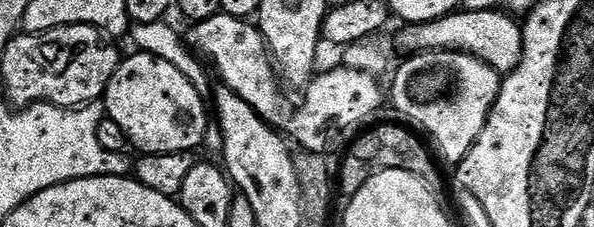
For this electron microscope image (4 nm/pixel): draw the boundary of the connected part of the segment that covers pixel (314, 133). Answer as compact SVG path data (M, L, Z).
M330 69L327 73L319 72L314 80L306 86L302 106L290 117L289 136L298 140L298 149L307 153L341 154L350 148L355 137L359 136L371 124L370 116L377 111L384 101L384 89L378 86L379 78L372 73L365 73L359 69Z

